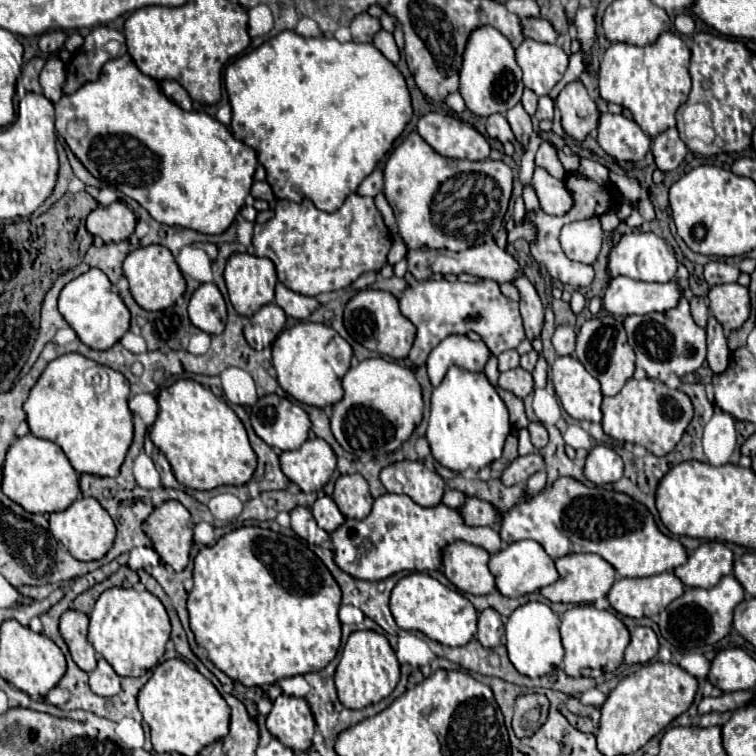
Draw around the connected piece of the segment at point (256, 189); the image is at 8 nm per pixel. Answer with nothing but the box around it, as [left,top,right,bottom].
[251,182,275,202]

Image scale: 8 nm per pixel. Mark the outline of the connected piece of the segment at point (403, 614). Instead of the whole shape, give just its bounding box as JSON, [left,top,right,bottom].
[391,572,477,646]

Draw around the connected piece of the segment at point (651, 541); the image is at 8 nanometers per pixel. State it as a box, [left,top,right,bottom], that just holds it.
[499,476,687,578]

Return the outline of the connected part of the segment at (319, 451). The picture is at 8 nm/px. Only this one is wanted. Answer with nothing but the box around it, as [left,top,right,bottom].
[279,440,337,492]

